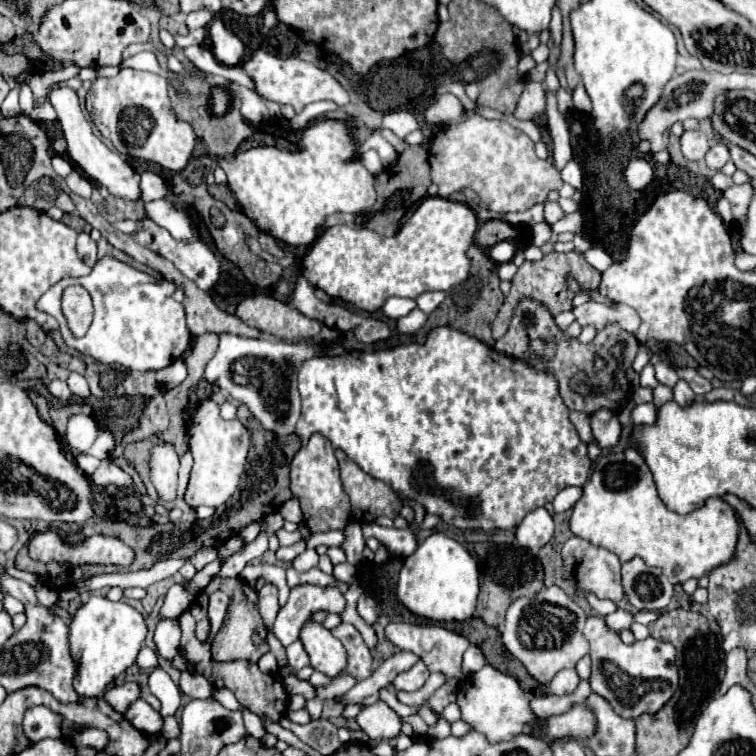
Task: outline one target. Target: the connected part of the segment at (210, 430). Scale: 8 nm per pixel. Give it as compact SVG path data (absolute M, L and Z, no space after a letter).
M204 400L190 426L188 426L188 436L190 436L190 448L194 454L194 466L188 482L188 490L184 500L190 506L222 506L238 488L240 476L244 474L246 466L246 456L248 456L248 446L250 446L250 434L242 426L240 420L224 420L220 416L220 408L214 400Z

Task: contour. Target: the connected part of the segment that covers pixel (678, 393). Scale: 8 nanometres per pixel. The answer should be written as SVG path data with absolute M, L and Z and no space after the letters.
M680 380L680 384L676 384L676 388L674 388L674 402L676 404L680 404L680 406L690 406L690 404L694 404L696 402L696 394L692 392L692 388L684 382L684 380Z

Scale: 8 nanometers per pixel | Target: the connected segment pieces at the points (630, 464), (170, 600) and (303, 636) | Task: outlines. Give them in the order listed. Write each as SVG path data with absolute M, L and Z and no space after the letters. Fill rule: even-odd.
M626 448L622 452L610 452L600 456L594 464L594 472L590 480L584 484L582 498L572 508L570 530L592 542L594 546L602 546L612 550L622 562L630 560L632 556L640 556L648 566L658 566L668 576L672 584L682 584L688 578L702 578L710 574L714 568L724 566L734 560L738 536L740 536L740 522L736 512L730 504L722 498L710 498L704 506L696 508L690 514L676 514L672 512L658 496L652 472L644 460L644 454L638 448Z
M214 560L210 564L206 564L200 572L196 572L196 576L188 582L176 582L168 594L166 594L166 600L160 608L160 618L178 618L184 610L188 610L194 602L194 598L210 584L210 580L214 578L214 574L218 572L220 568L220 560Z
M308 620L300 630L300 640L310 656L310 666L324 672L326 676L336 676L346 666L346 652L338 638L332 636L322 622Z

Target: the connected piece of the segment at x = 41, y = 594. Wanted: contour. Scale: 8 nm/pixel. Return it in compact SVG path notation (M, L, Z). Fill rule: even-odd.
M42 586L42 588L36 592L36 600L38 600L40 606L50 608L50 606L56 604L56 600L58 600L58 592L56 592L56 590L50 590L48 586Z

